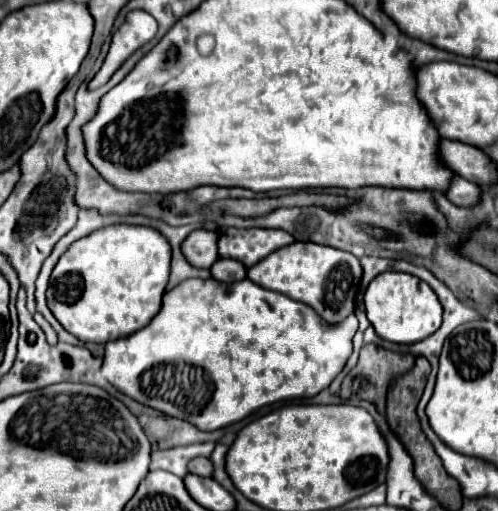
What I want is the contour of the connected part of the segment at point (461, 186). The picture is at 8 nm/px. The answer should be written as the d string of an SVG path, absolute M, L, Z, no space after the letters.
M454 176L452 184L450 184L450 190L446 192L446 198L448 198L450 202L454 202L456 206L472 208L472 206L480 204L480 200L482 200L482 190L480 190L476 184L464 180L462 176Z

